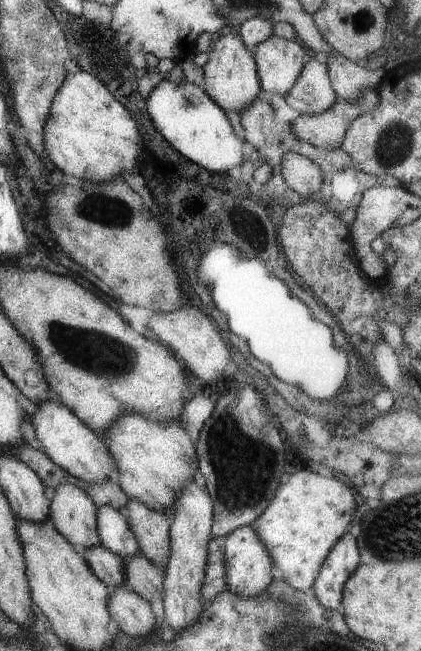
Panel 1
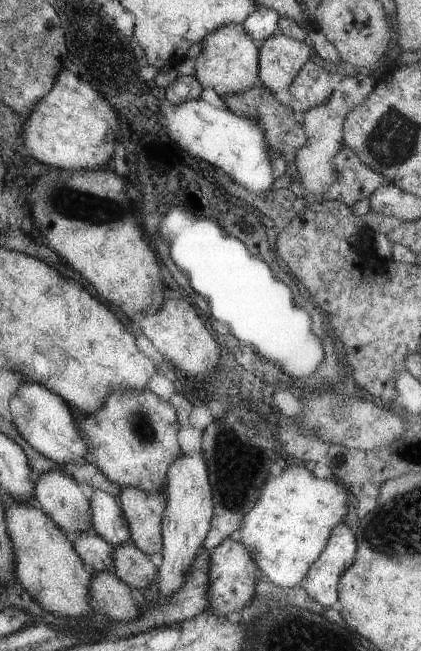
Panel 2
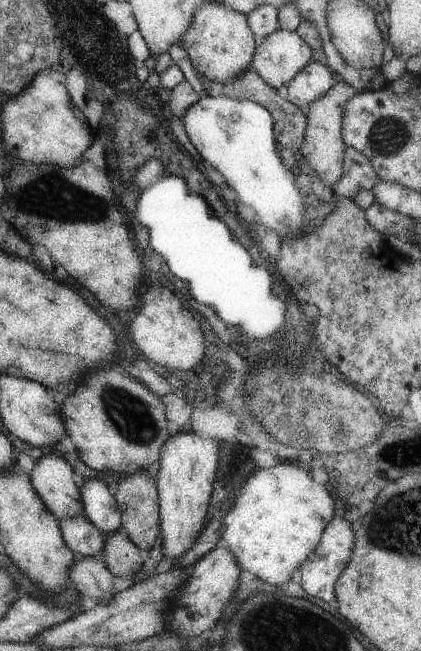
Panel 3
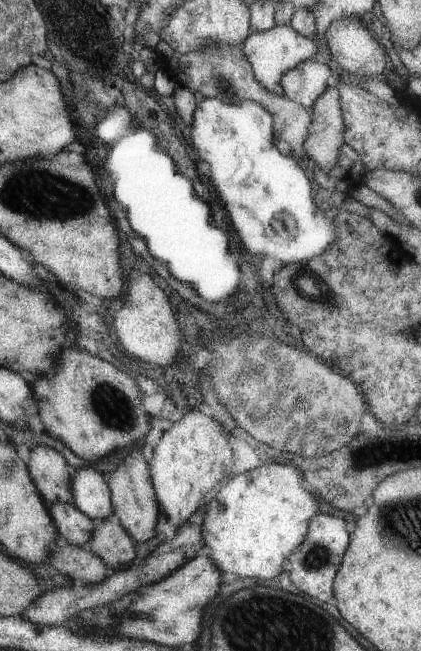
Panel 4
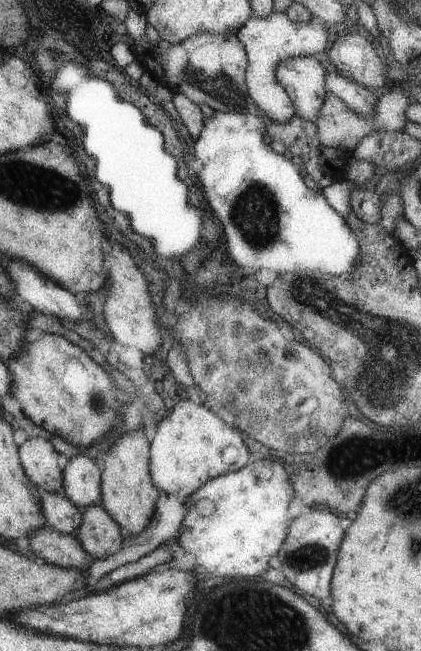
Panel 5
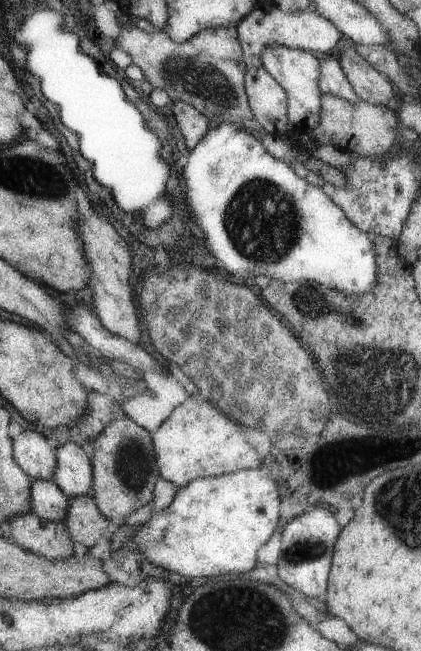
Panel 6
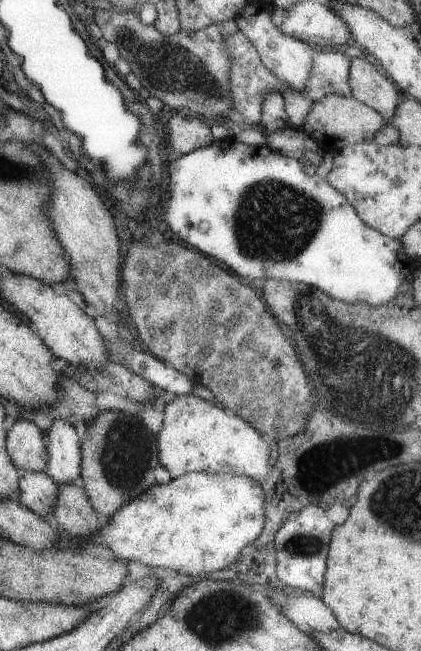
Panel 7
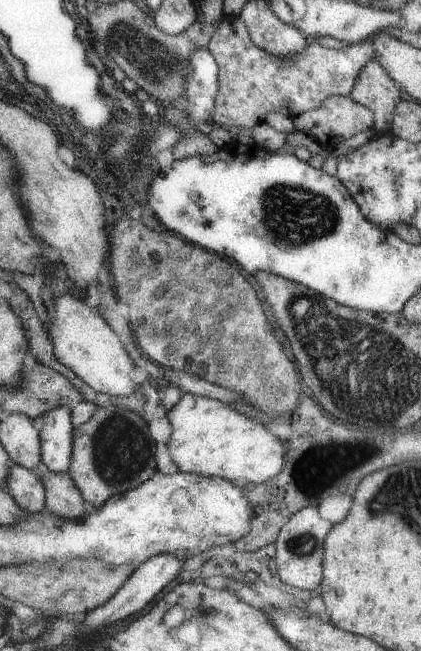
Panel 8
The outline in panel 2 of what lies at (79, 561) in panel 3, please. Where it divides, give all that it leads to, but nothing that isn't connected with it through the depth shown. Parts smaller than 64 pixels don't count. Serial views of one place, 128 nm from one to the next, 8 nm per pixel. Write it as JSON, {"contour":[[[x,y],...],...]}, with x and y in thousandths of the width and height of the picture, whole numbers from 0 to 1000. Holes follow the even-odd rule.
{"contour":[[[264,877],[219,879],[207,897],[207,919],[219,925],[219,935],[249,943],[254,951],[316,952],[330,946],[330,932],[306,912],[309,903],[290,897]]]}

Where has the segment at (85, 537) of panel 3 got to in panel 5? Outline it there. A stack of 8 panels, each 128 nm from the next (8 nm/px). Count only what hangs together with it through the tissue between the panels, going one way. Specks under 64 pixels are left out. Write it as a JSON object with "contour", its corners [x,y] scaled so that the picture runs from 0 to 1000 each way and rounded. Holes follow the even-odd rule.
{"contour":[[[93,756],[95,782],[112,808],[178,823],[190,806],[192,783],[145,756]]]}

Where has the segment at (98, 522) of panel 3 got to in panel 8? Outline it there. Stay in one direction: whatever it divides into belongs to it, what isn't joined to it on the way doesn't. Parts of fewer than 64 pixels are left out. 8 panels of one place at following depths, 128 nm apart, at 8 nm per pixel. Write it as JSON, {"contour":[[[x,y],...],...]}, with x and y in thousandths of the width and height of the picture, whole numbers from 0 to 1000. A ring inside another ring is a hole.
{"contour":[[[154,624],[114,630],[102,653],[88,664],[95,677],[97,719],[121,727],[154,727],[171,696],[171,661],[166,630]]]}

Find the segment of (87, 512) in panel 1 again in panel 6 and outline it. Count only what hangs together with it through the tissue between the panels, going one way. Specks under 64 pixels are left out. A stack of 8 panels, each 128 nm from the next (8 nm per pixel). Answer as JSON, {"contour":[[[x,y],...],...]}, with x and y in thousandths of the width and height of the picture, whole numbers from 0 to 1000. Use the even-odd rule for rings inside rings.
{"contour":[[[50,662],[29,676],[29,702],[76,736],[121,739],[131,722],[131,685],[88,662]]]}

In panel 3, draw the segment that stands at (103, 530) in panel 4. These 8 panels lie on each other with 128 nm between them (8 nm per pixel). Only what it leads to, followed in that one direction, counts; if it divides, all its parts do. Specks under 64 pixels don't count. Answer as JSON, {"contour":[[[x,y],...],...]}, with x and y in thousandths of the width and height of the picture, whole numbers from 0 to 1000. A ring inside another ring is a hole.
{"contour":[[[285,813],[254,819],[245,826],[238,859],[266,885],[297,889],[330,879],[340,856],[337,846]]]}

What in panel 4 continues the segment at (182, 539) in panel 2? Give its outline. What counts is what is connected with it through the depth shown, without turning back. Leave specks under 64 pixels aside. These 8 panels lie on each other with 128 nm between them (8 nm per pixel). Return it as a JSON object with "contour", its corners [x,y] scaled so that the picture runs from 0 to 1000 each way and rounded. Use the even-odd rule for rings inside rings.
{"contour":[[[468,627],[447,630],[425,647],[401,650],[382,661],[352,714],[354,731],[378,782],[416,810],[430,808],[504,750],[523,747],[539,728],[549,728],[553,688],[544,685],[544,668],[525,651]]]}

